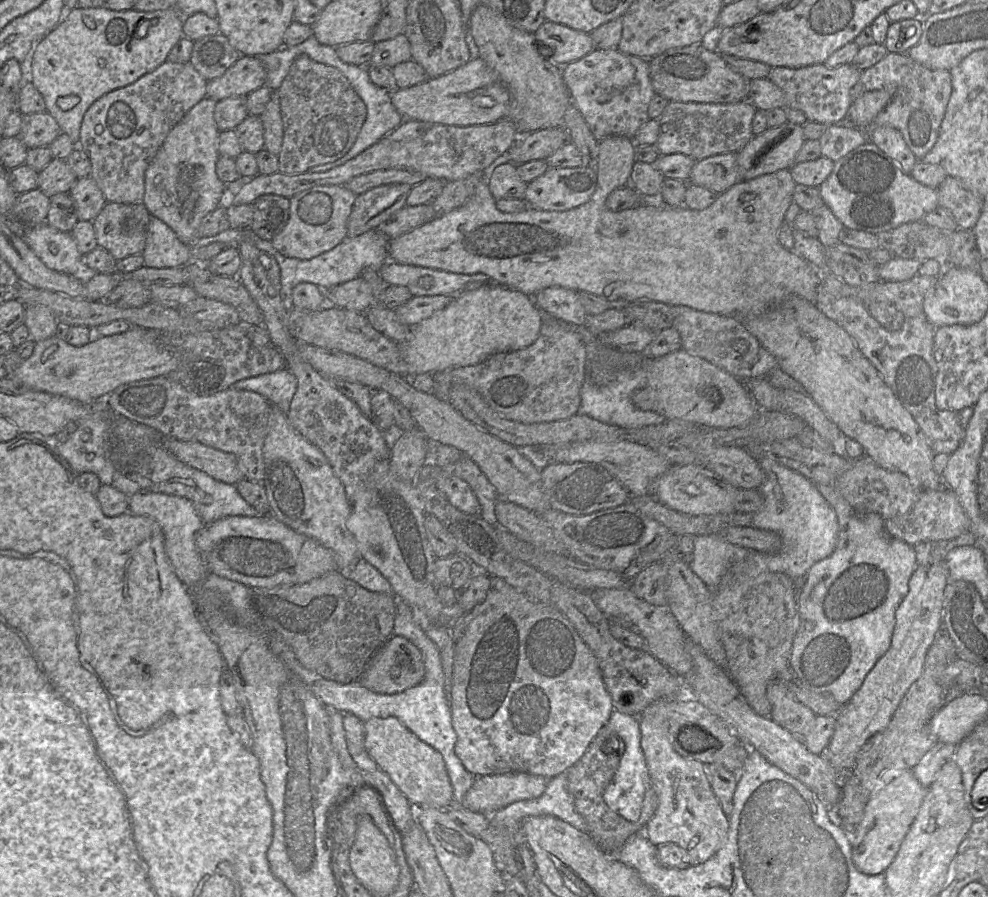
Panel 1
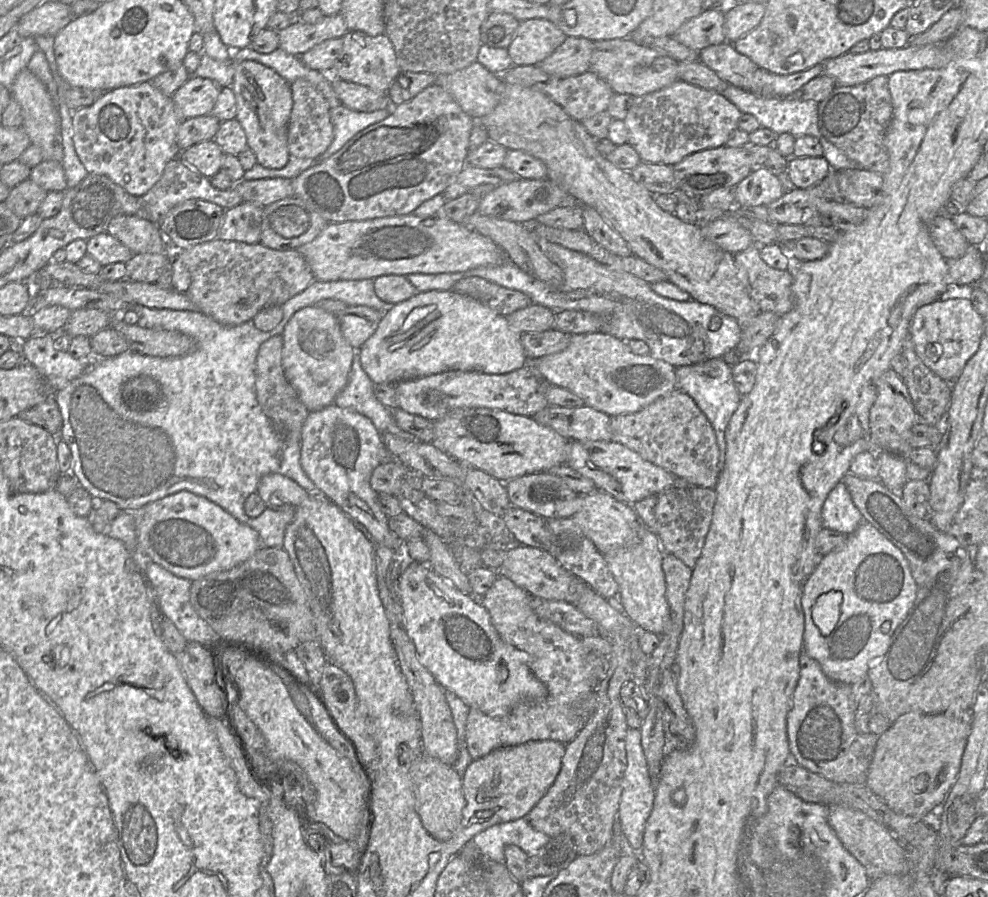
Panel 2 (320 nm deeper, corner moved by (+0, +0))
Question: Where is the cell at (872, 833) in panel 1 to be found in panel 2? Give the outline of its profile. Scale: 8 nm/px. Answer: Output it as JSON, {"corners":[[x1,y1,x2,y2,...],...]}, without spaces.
{"corners":[[918,712,901,715,889,729,878,736,865,784,895,813,922,819,929,812,941,807,956,782,970,730,971,712,965,715]]}

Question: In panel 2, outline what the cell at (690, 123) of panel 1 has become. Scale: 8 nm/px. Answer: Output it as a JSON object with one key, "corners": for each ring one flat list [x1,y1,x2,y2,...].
{"corners":[[677,80,660,90,635,96,623,122,628,131,627,143,636,150,641,162,673,166,695,152,725,146,730,133,738,128,741,115,742,112,721,93]]}

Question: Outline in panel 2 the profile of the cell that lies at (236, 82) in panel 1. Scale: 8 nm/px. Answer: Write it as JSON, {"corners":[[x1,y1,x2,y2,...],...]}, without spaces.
{"corners":[[190,76,172,95,172,100,183,120,212,113,222,90,210,79]]}

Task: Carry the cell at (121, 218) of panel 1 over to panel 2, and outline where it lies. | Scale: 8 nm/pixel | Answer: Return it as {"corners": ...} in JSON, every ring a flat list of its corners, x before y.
{"corners":[[107,232,89,238,86,252,102,266,119,262,126,264,134,255,130,249]]}

